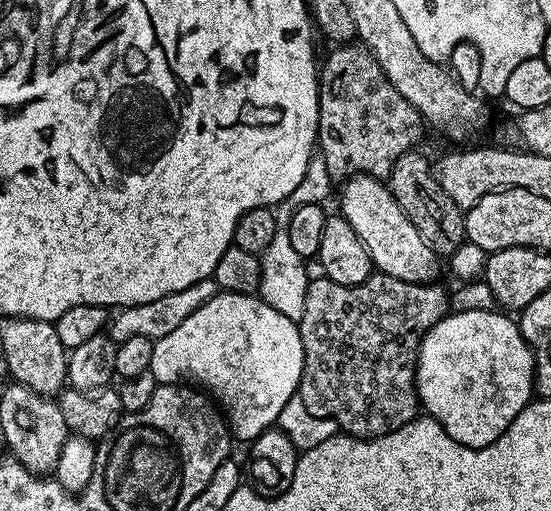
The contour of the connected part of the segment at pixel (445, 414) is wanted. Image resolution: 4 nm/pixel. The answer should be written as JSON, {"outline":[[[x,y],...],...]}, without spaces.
{"outline":[[[483,308],[452,311],[438,320],[419,343],[415,388],[419,392],[422,411],[432,416],[443,427],[445,434],[449,434],[449,438],[470,448],[484,448],[492,444],[533,399],[535,359],[531,347],[510,315],[494,311],[486,312]]]}

